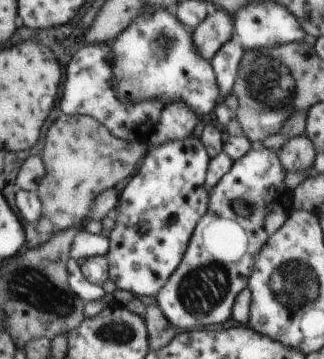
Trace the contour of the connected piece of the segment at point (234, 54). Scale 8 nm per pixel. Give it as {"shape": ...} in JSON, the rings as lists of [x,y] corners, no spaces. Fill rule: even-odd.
{"shape":[[[229,39],[220,48],[214,50],[213,56],[208,60],[210,67],[214,70],[214,77],[222,98],[231,93],[242,55],[244,55],[244,49]]]}

